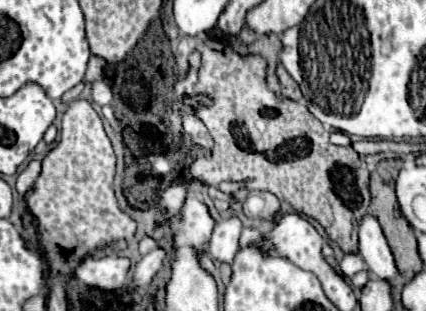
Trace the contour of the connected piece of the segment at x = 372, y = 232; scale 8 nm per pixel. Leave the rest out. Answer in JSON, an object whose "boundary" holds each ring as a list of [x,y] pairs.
{"boundary":[[[367,213],[359,223],[359,253],[365,259],[367,269],[379,277],[393,281],[397,277],[397,267],[387,239],[381,231],[379,221]]]}

